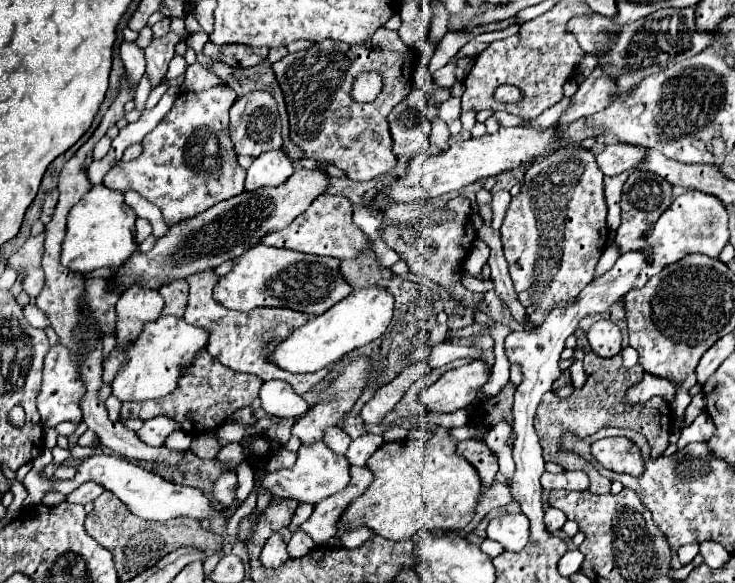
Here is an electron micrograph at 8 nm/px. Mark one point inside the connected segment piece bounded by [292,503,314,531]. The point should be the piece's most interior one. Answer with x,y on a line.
304,510

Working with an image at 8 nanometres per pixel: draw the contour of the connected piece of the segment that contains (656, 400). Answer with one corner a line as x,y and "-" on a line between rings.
589,351
585,353
585,373
587,373
587,381
581,389
573,389
573,393
565,399
559,399
553,391
545,393
541,399
541,405
537,409
537,417
535,417
535,431
541,439
541,447
543,447
543,457
545,461
553,461
563,465
567,471
585,471
589,475
589,491
595,495
603,495
610,493
611,481
599,475
599,471
585,459
571,455
567,451
559,451
559,437
561,437
561,429
573,429
577,435
591,435
593,431
597,431
599,427
627,427
627,429
635,429
637,433
641,433
643,437
647,437
647,443
651,447
651,457
661,457
661,453
667,447
667,437
671,433
671,425
673,425
673,413
667,401
663,401
661,397
653,397
647,403
641,405
625,405
621,401
625,389
629,385
633,385
637,381
637,373
643,373
641,365
635,365
631,369
623,367
621,355
613,355
609,359
599,357
597,353

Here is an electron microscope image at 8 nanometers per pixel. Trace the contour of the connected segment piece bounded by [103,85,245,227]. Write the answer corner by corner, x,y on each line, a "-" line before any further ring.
217,85
207,91
199,91
199,93
189,93
189,91
181,93
173,109
161,119
161,123
151,133
145,135
141,155
129,163
113,165
113,169
103,179
103,185
115,191
133,189
141,193
147,201
155,203
161,209
163,219
169,227
183,219
191,219
203,213
205,209
209,209
211,205
219,201
225,201
229,197
243,193
245,191
245,169
241,169
237,163
235,149
233,149
233,143
229,139
229,129
227,129
229,127
227,111
233,105
235,97
237,95
227,85

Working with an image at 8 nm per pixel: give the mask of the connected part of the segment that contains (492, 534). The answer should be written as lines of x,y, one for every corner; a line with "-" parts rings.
523,513
491,519
487,537
499,541
507,551
521,551
529,543
529,519

